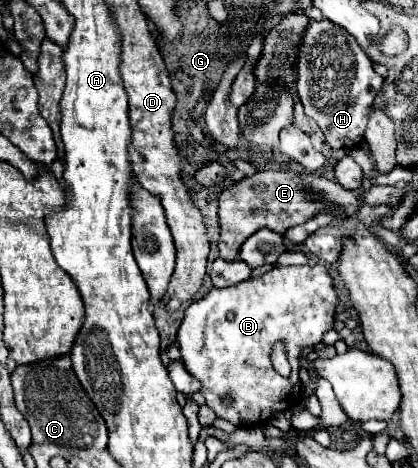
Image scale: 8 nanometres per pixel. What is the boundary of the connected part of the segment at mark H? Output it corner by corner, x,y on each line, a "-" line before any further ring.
329,20
309,24
299,52
297,92
305,106
305,114
319,124
335,150
345,146
353,148
363,142
371,104
381,86
383,78
373,70
373,62
347,30
341,30

